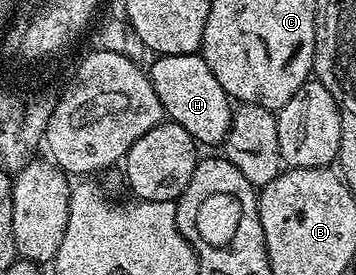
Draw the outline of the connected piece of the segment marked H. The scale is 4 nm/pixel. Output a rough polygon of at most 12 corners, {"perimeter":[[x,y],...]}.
{"perimeter":[[200,54],[157,56],[166,117],[224,145],[235,108]]}

